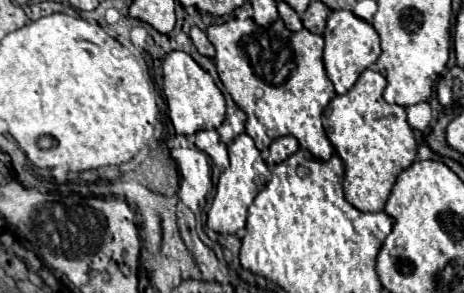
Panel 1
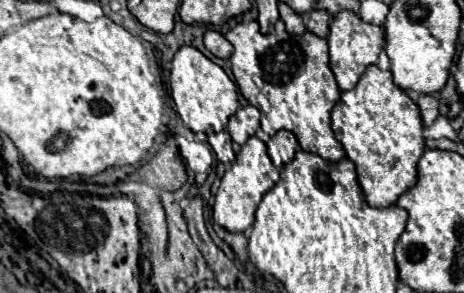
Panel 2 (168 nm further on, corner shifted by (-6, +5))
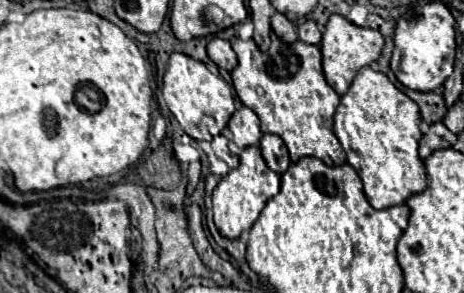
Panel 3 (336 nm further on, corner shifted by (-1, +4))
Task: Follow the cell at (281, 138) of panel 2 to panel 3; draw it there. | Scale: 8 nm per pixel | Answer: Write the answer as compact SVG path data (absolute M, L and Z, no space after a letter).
M263 134L261 142L259 142L259 148L261 148L261 154L263 154L267 166L273 172L283 174L289 168L291 158L289 158L287 146L281 140L281 136L277 136L277 134Z

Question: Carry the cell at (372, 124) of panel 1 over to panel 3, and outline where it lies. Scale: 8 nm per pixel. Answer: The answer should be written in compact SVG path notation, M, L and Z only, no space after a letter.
M369 66L357 72L349 92L341 96L333 118L333 132L347 154L347 162L357 170L373 208L403 204L411 194L427 188L425 168L417 152L421 140L419 122L419 106L383 72L375 72Z

